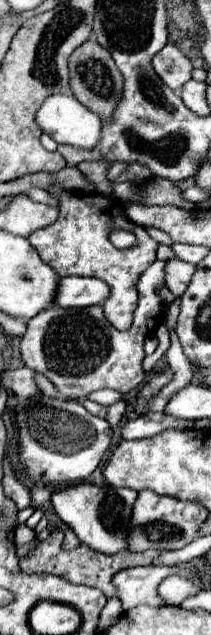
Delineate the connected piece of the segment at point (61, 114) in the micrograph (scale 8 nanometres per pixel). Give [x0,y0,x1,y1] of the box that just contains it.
[36,95,102,149]

